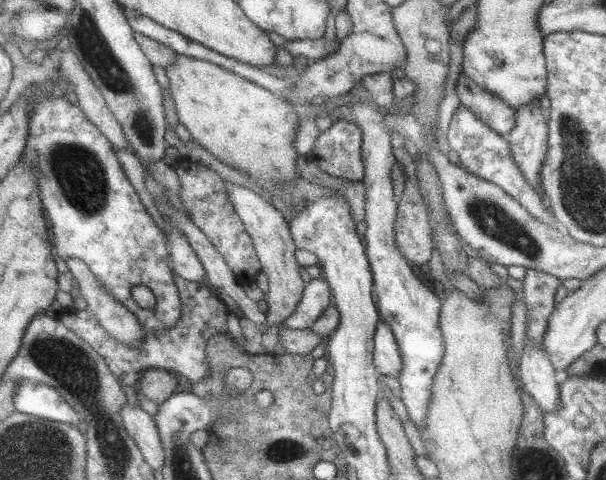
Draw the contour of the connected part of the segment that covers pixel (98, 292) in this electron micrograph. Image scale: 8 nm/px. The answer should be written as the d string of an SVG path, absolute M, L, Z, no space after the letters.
M79 258L66 259L66 264L79 284L80 296L88 304L87 313L93 314L104 330L107 330L116 340L136 346L144 334L144 329L138 317L122 306L120 300L112 298L104 292L103 286L89 266Z

